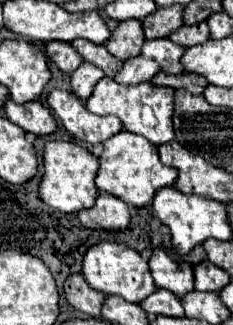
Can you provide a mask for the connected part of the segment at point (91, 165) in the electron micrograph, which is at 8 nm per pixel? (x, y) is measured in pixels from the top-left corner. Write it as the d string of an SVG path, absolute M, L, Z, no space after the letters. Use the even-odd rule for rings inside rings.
M62 140L48 142L44 146L44 178L40 184L40 198L64 214L76 214L84 208L92 208L98 198L98 188L94 184L96 172L98 158L84 146Z

